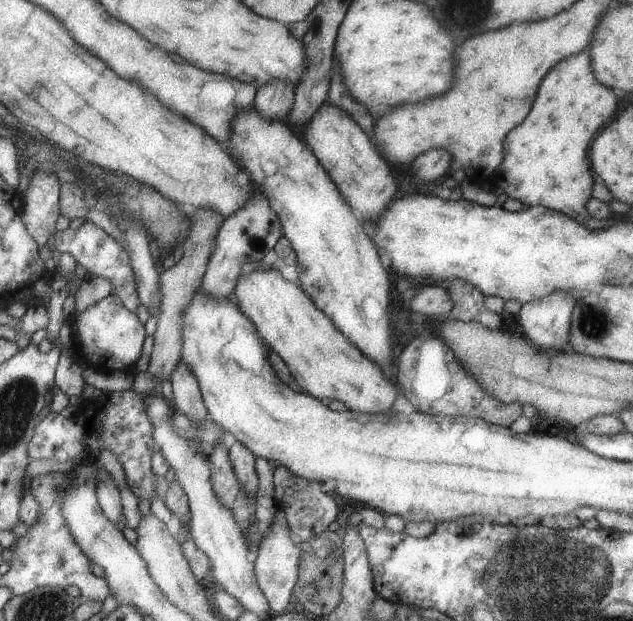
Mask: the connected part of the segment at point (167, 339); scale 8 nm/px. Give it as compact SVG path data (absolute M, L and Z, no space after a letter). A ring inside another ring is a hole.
M200 210L198 216L192 216L194 220L194 232L185 240L183 257L170 269L161 274L161 315L157 320L154 333L154 347L148 366L150 373L156 380L157 386L152 393L159 393L160 386L166 379L171 380L176 365L183 360L183 324L185 310L192 304L196 293L201 286L206 274L206 265L213 249L215 236L223 217L212 210Z

